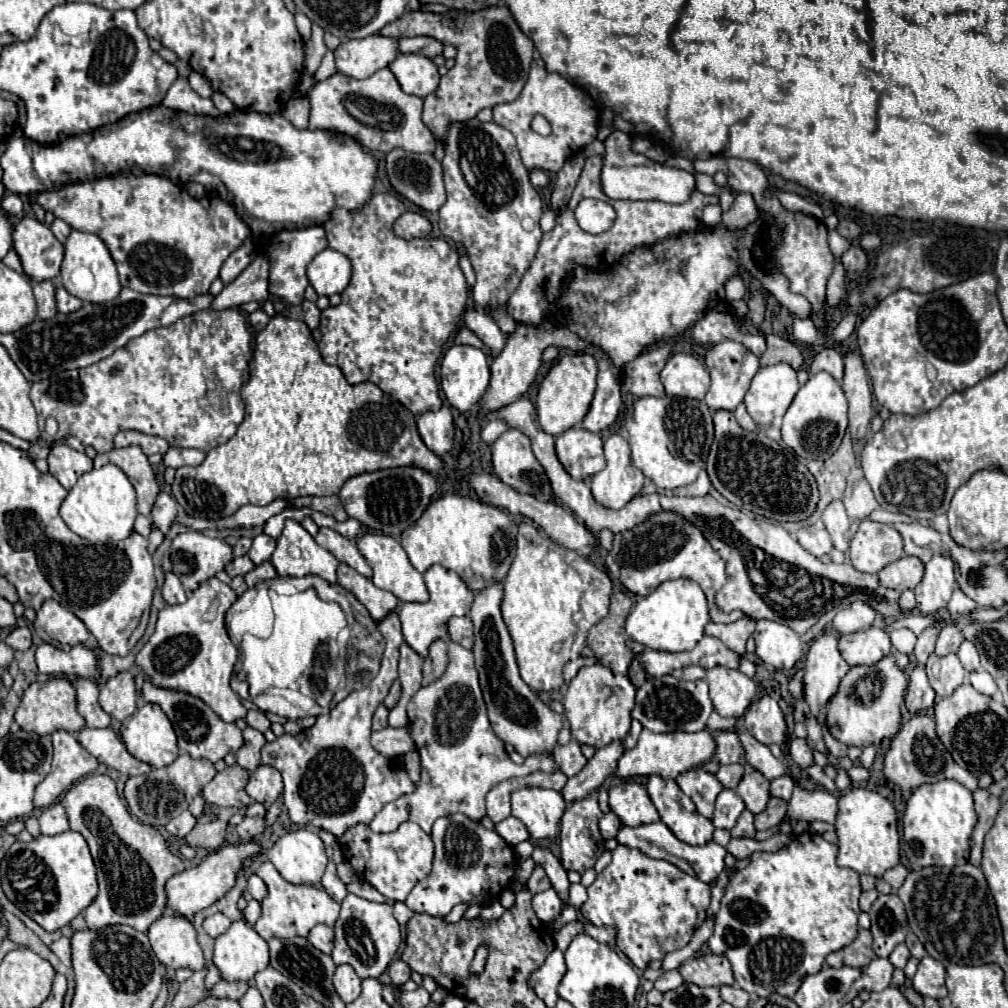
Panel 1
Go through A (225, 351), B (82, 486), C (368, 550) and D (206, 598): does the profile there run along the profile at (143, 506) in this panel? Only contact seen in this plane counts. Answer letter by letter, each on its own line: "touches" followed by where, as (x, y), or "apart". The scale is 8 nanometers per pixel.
A: touches (105, 452)
B: touches (128, 480)
C: apart
D: apart

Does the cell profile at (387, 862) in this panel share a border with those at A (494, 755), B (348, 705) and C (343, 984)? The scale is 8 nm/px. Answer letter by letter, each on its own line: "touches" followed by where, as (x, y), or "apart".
A: touches (398, 827)
B: touches (353, 826)
C: apart

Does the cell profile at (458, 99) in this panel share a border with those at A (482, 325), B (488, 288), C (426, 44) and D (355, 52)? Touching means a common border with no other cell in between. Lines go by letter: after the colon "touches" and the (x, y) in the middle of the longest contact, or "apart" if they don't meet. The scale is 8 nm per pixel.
A: apart
B: touches (456, 122)
C: touches (424, 36)
D: touches (387, 36)

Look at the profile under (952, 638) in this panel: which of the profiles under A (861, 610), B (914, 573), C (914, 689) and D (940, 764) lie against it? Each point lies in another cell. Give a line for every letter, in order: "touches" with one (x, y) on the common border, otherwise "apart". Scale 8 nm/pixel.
A: apart
B: apart
C: apart
D: apart

